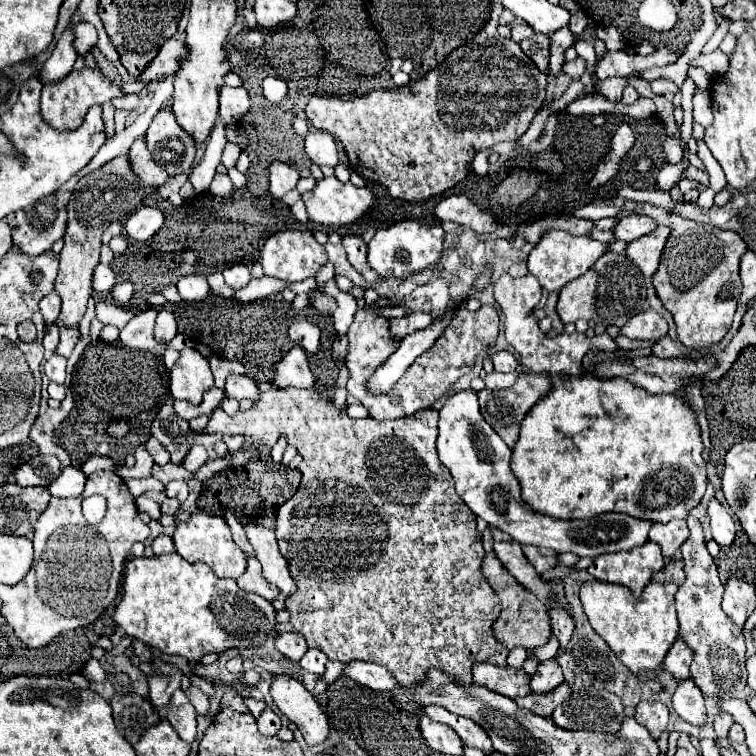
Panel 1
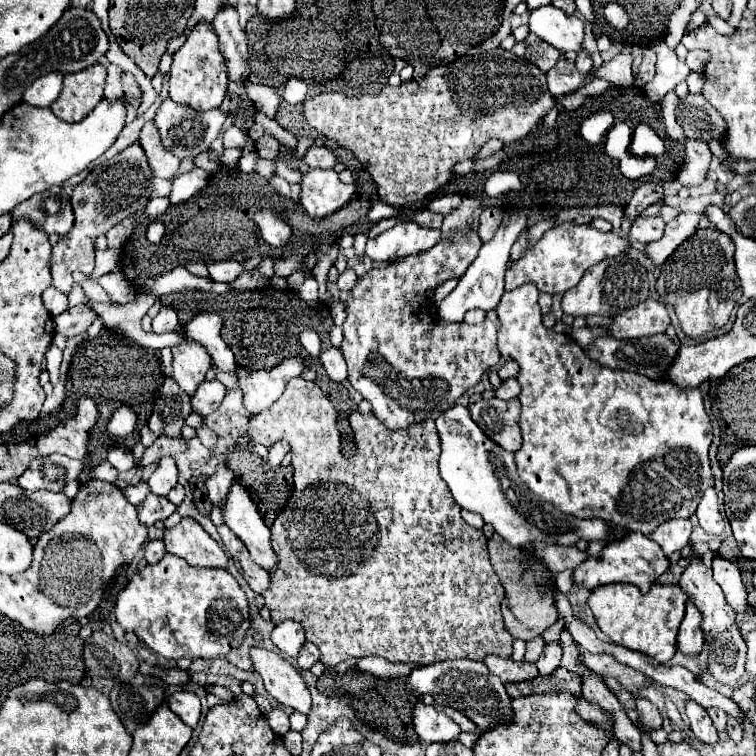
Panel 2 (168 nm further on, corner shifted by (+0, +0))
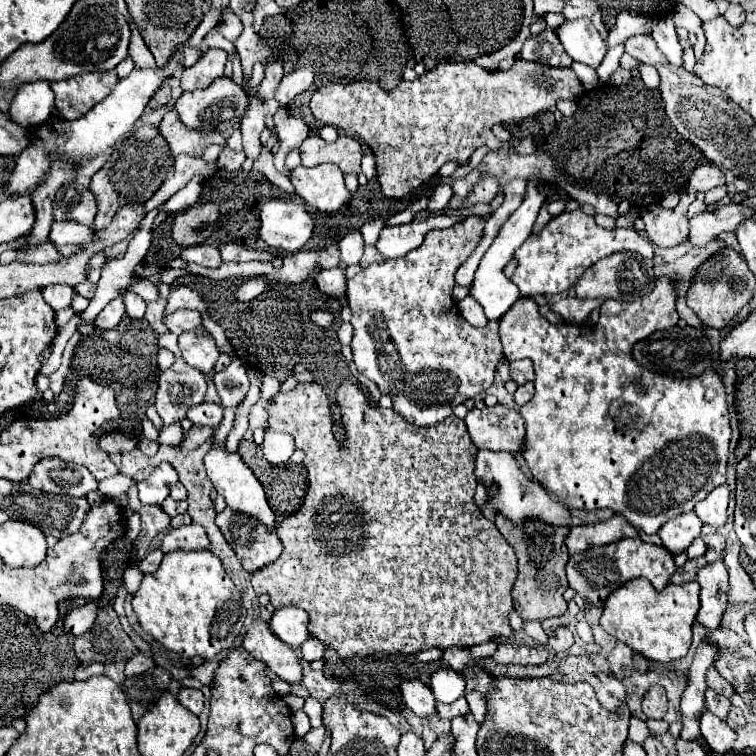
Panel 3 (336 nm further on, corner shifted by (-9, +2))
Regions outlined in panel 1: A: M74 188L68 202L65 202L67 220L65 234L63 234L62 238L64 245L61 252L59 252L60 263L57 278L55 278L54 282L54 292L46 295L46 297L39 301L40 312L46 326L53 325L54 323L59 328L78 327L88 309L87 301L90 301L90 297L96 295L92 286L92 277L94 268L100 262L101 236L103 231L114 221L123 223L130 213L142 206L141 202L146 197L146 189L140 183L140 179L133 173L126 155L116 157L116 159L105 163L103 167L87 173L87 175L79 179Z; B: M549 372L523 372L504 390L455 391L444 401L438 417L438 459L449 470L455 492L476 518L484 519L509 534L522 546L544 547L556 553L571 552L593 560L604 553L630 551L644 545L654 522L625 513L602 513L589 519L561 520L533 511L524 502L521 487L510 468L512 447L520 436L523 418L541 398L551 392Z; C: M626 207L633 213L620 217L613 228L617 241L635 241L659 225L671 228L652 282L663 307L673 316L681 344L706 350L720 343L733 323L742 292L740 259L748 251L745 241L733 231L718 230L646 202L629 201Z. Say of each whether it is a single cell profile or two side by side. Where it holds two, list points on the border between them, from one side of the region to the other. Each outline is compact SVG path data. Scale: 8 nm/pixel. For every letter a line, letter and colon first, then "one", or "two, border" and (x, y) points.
A: two, border (54, 292), (58, 294), (61, 302), (55, 323)
B: two, border (478, 394), (479, 410), (484, 420), (511, 448)
C: two, border (633, 212), (647, 214), (658, 225)

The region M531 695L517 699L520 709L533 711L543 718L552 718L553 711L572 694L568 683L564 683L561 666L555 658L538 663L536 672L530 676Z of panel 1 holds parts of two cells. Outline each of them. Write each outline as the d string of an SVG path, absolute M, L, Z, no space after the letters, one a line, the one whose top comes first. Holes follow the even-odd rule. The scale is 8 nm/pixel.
M555 658L538 663L536 672L530 676L529 687L531 692L538 695L545 695L562 685L564 682L564 675L561 666L557 664Z
M563 682L562 685L557 686L557 689L545 695L531 693L531 695L526 695L527 697L522 697L523 699L517 699L516 704L521 707L520 709L527 709L543 718L551 719L555 708L564 703L571 694L568 683Z

